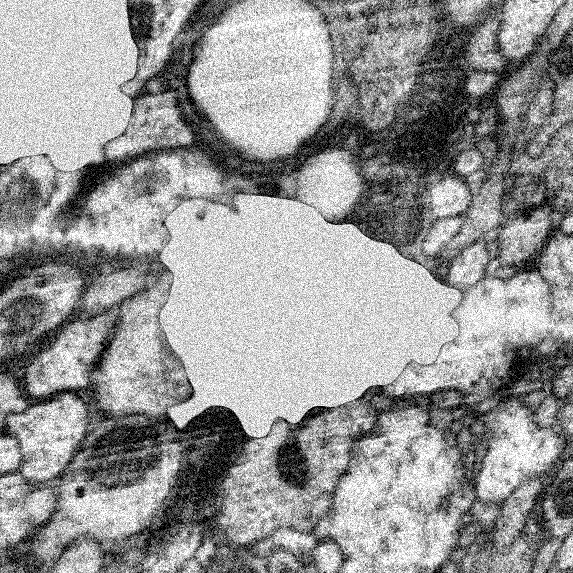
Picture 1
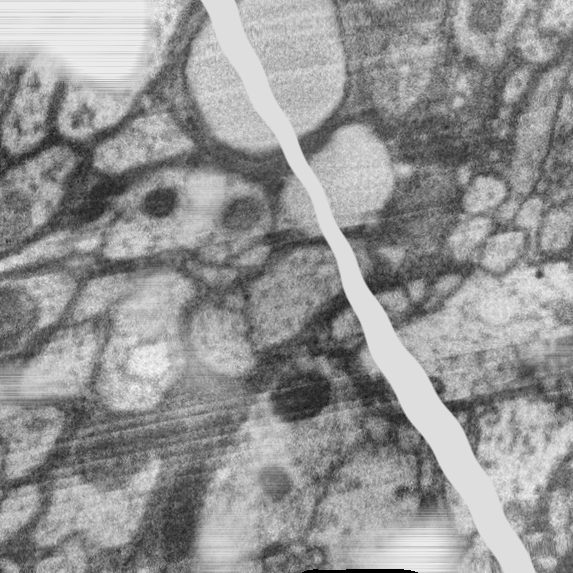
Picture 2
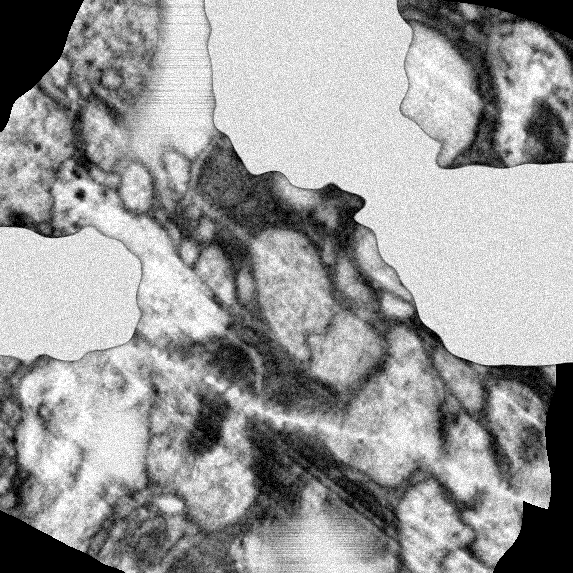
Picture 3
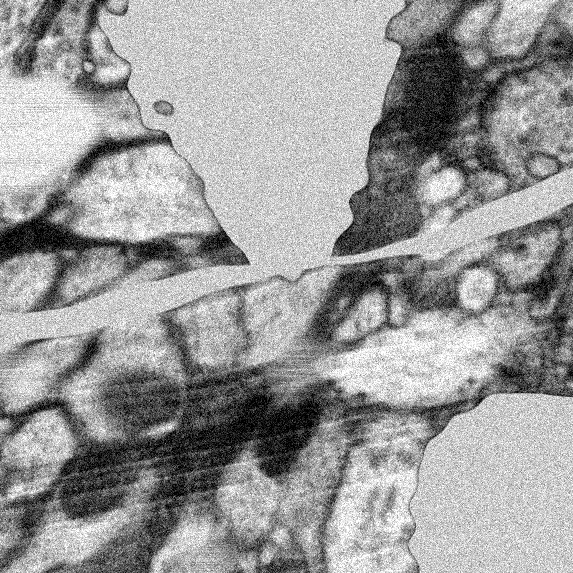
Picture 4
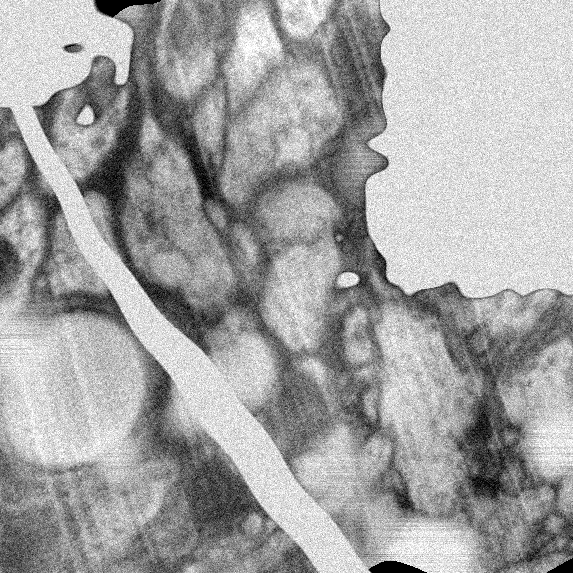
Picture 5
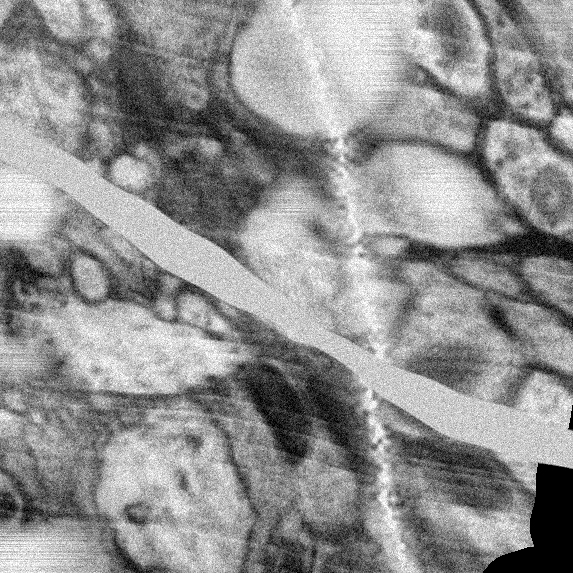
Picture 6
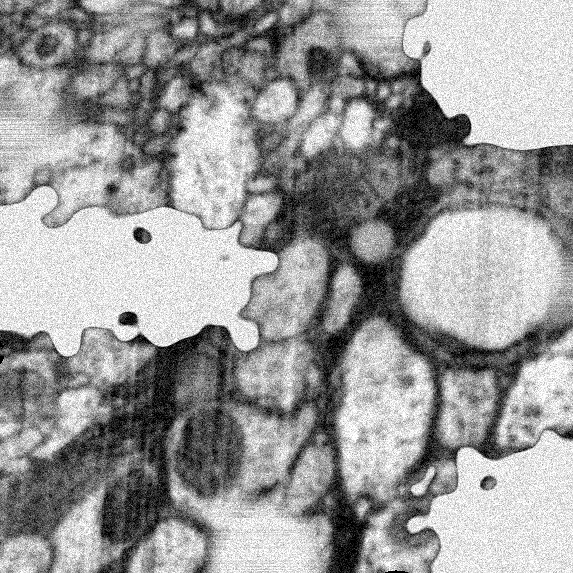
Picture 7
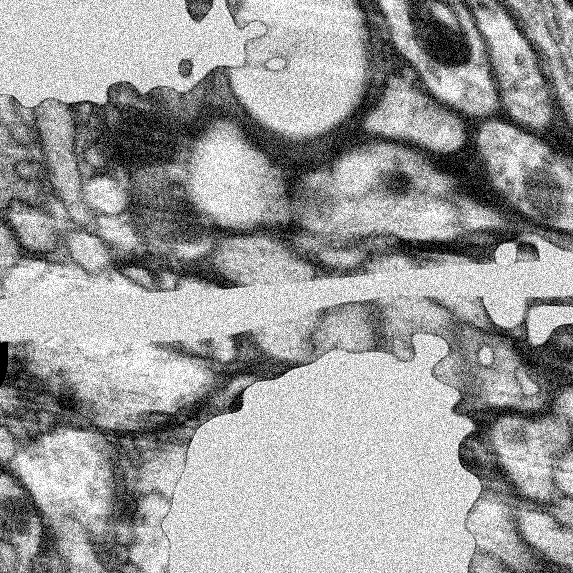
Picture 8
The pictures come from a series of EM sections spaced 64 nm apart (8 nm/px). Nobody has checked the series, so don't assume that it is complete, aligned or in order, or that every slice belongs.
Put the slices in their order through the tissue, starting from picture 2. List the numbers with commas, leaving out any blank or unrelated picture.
2, 8, 5, 1, 3, 6, 4, 7

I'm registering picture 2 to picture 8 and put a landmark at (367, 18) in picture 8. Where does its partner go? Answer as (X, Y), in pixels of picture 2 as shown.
(189, 45)

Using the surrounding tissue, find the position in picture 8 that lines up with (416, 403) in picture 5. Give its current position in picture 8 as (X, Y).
(122, 358)

